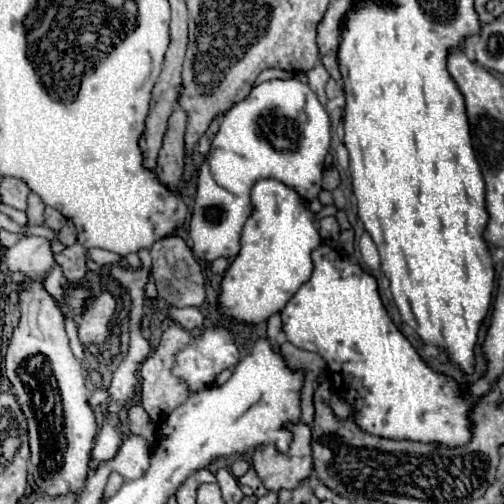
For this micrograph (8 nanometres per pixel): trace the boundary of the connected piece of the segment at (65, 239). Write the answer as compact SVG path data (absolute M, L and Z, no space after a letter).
M69 220L63 229L56 234L56 240L58 240L58 242L62 242L62 244L69 244L69 246L77 242L76 229L71 220Z

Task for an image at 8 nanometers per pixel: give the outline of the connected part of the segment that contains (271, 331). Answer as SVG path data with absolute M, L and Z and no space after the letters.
M274 314L268 318L268 340L272 340L272 344L278 344L278 334L282 330L282 322L280 322L280 314Z

